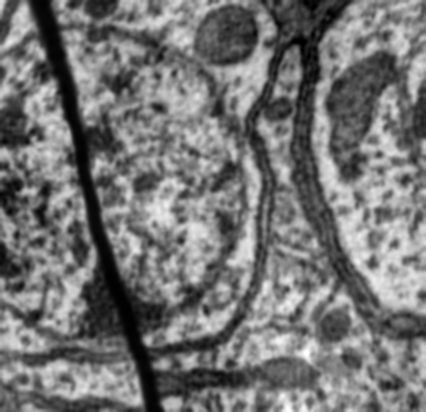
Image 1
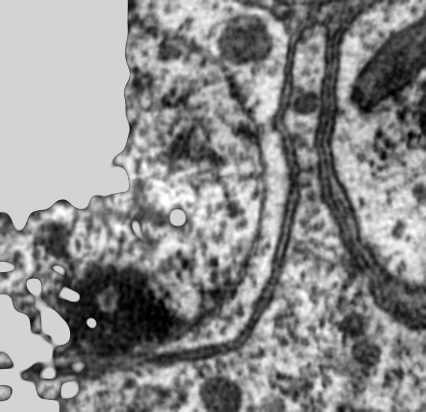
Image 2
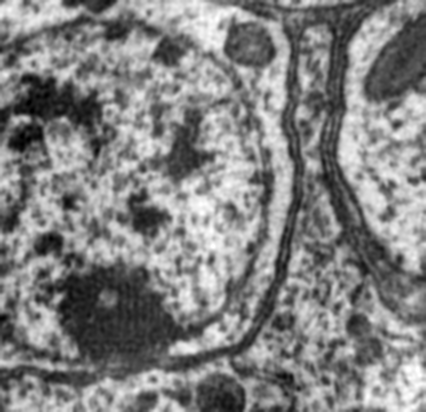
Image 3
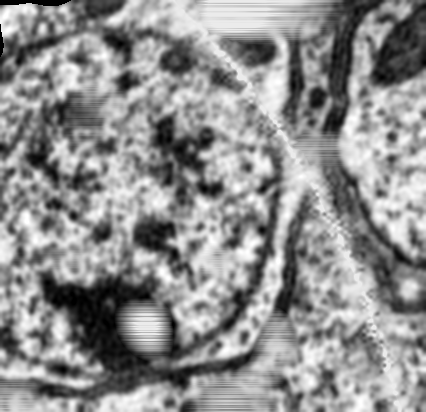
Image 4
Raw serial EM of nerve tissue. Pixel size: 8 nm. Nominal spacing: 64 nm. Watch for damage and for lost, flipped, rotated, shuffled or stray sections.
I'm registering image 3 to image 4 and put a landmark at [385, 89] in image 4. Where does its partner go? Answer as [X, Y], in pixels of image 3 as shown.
[389, 97]

